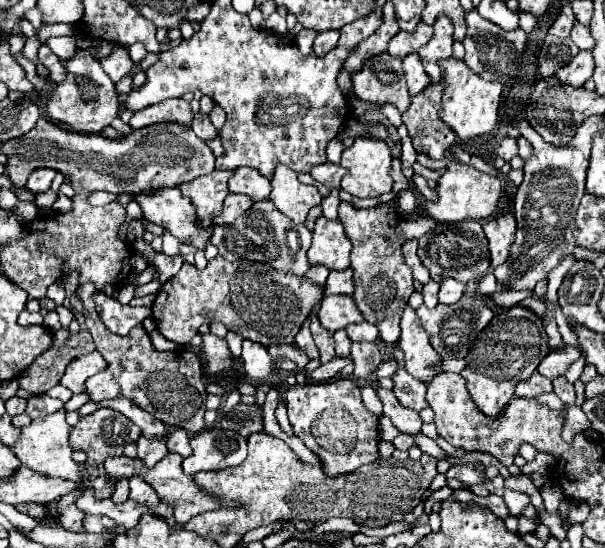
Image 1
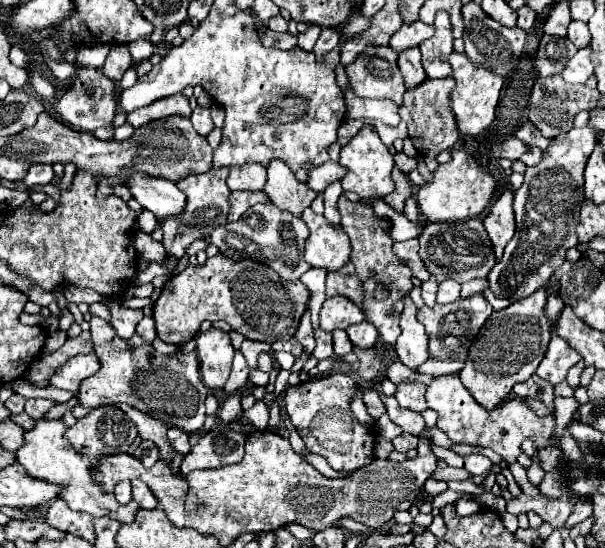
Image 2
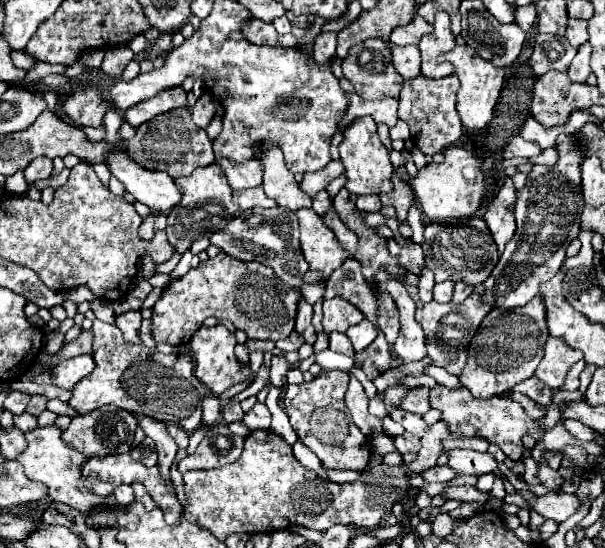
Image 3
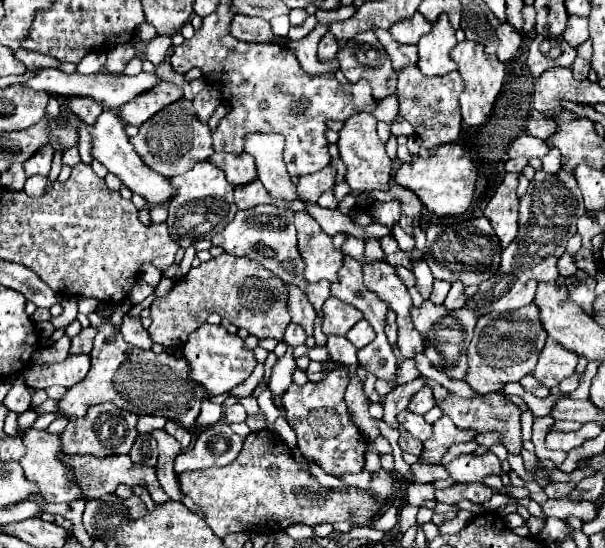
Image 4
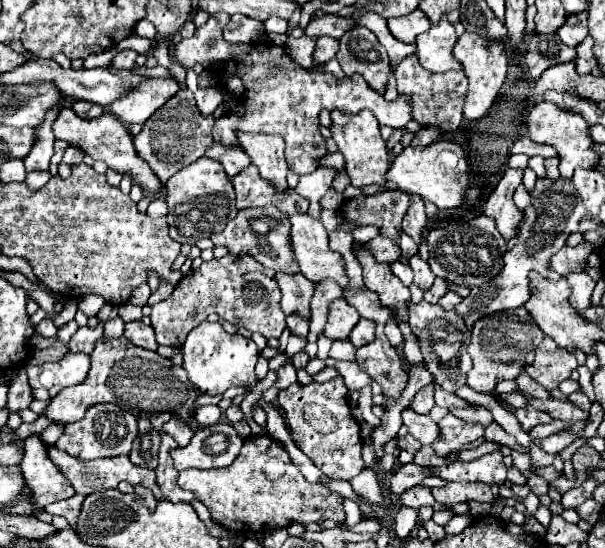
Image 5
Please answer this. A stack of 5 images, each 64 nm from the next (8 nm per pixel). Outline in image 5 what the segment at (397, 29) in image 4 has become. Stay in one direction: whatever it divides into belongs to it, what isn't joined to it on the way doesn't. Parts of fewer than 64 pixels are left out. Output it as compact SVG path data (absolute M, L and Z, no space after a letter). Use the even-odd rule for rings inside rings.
M414 10L408 16L398 16L388 20L388 28L394 38L400 42L414 42L418 34L426 32L430 28L430 20L422 10Z

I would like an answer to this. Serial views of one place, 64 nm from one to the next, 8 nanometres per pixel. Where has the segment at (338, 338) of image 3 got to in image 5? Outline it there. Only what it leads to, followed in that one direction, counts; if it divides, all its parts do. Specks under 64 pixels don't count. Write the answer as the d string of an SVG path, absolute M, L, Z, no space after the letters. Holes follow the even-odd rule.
M336 340L330 348L330 358L334 360L354 360L356 348L348 340Z

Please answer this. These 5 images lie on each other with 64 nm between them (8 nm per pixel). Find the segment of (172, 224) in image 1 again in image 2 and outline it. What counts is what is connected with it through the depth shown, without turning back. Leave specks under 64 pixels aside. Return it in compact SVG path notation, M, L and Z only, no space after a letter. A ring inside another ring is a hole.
M134 174L126 180L126 186L130 194L138 200L138 204L150 210L160 222L172 216L180 216L184 210L186 196L170 180L158 176Z

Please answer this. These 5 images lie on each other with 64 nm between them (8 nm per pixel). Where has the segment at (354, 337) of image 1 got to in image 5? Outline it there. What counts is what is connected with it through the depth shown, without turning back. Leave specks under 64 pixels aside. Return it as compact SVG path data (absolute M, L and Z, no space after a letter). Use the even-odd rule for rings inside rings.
M362 318L362 320L356 324L356 328L350 332L350 338L348 338L348 340L350 340L354 346L362 346L362 344L374 340L374 330L376 330L376 322L372 322L372 320L368 320L368 318Z

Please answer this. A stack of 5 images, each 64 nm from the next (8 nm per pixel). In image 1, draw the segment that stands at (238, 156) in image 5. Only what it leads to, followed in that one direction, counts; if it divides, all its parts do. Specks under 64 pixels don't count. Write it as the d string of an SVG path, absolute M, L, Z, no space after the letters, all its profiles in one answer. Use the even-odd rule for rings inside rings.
M236 168L228 186L230 192L248 194L252 200L266 200L270 194L270 180L266 176L260 176L260 172L254 168Z

